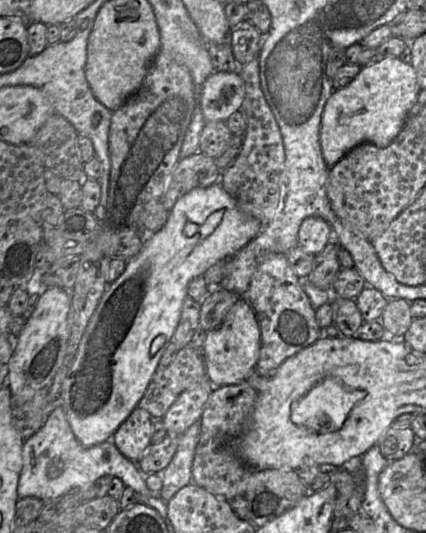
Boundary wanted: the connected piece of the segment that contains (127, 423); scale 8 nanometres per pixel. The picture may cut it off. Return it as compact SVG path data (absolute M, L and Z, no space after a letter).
M137 406L114 432L112 441L126 458L138 462L152 444L153 420Z

